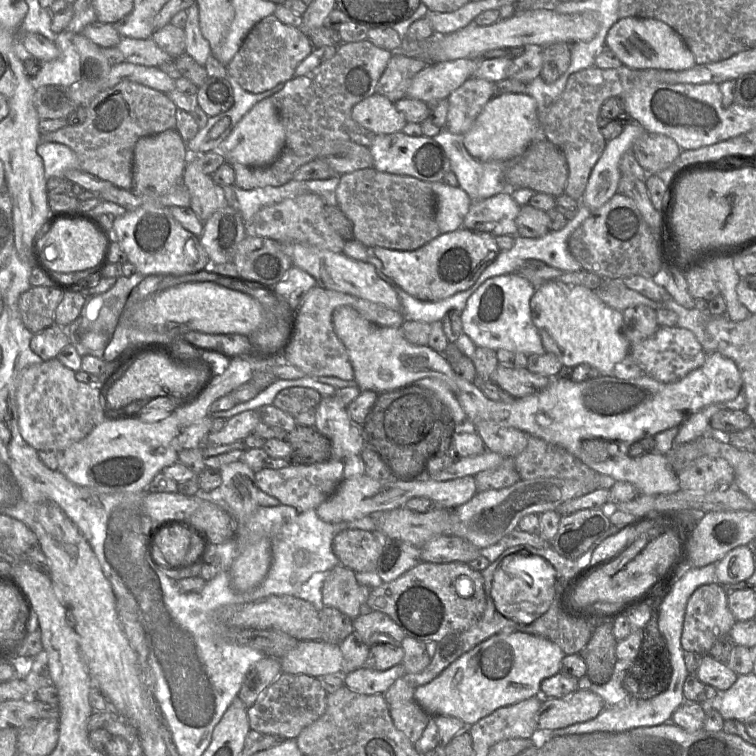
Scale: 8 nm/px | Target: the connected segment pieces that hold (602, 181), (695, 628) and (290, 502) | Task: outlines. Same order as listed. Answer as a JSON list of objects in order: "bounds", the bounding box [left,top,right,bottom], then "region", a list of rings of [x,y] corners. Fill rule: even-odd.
[{"bounds":[581,121,645,212],"region":[[[635,121],[628,123],[619,137],[609,140],[606,147],[591,171],[581,204],[588,207],[591,212],[597,210],[608,202],[617,192],[621,178],[620,161],[623,155],[632,150],[634,143],[645,133],[645,129]]]},{"bounds":[681,582,736,655],"region":[[[717,582],[702,585],[693,592],[686,605],[681,635],[681,646],[685,652],[707,655],[720,636],[730,633],[736,619],[728,607],[727,596],[725,587]]]},{"bounds":[255,458,344,510],"region":[[[331,458],[311,465],[291,464],[281,469],[262,468],[255,472],[256,486],[264,493],[276,498],[282,505],[297,510],[315,510],[327,500],[344,480],[343,460]]]}]

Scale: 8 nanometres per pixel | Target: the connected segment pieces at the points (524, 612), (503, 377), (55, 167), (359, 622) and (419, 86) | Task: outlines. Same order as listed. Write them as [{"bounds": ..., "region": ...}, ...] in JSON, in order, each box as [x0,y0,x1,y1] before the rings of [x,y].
[{"bounds":[491,550,556,624],"region":[[[526,550],[504,557],[495,572],[491,596],[496,609],[518,624],[530,624],[543,615],[555,597],[556,572],[553,566],[539,555]]]},{"bounds":[491,365,551,398],"region":[[[498,365],[491,381],[514,398],[522,398],[545,389],[551,378],[530,372],[527,368]]]},{"bounds":[37,142,80,181],"region":[[[57,142],[40,143],[37,153],[43,160],[46,181],[52,177],[64,178],[65,173],[72,169],[80,169],[80,163],[74,151],[68,146]]]},{"bounds":[353,609,405,647],"region":[[[364,609],[355,620],[353,629],[369,647],[375,644],[400,645],[405,635],[386,614]]]},{"bounds":[407,59,479,102],"region":[[[458,59],[428,63],[417,73],[408,88],[407,97],[422,102],[439,102],[474,76],[479,61]]]}]

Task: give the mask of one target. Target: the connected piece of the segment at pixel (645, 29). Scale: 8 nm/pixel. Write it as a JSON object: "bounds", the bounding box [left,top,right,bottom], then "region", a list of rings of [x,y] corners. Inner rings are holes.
{"bounds":[606,17,696,71],"region":[[[640,17],[620,18],[609,30],[606,45],[631,69],[683,71],[696,65],[695,57],[682,37],[666,23]]]}

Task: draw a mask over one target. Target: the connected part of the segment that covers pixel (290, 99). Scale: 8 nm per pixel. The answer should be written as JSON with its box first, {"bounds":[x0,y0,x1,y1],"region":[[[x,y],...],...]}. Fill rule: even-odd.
{"bounds":[229,40,393,190],"region":[[[367,40],[360,41],[360,42],[352,42],[352,43],[341,43],[337,47],[337,51],[331,59],[325,61],[320,66],[318,66],[311,72],[307,73],[306,75],[299,76],[299,77],[294,76],[291,80],[287,81],[284,84],[284,87],[282,90],[280,90],[278,93],[271,96],[273,104],[278,111],[278,114],[280,116],[280,119],[281,119],[282,124],[285,129],[284,148],[282,149],[282,151],[279,154],[279,156],[277,157],[277,159],[272,164],[265,166],[265,167],[249,167],[249,166],[245,166],[239,162],[229,163],[232,165],[232,167],[234,168],[234,171],[235,171],[235,183],[234,183],[235,186],[238,188],[242,188],[244,190],[255,189],[255,188],[265,187],[265,186],[281,186],[281,185],[289,182],[290,180],[292,180],[294,173],[302,165],[304,165],[312,160],[318,159],[318,158],[324,158],[324,156],[329,154],[329,149],[332,146],[334,146],[335,144],[344,143],[344,142],[353,142],[353,143],[359,144],[361,146],[369,147],[371,145],[371,143],[373,142],[376,135],[372,131],[370,131],[370,130],[362,127],[358,123],[356,123],[352,119],[351,113],[352,113],[352,109],[354,108],[355,105],[357,105],[361,101],[367,99],[368,97],[370,97],[376,93],[376,87],[379,82],[379,79],[381,78],[389,60],[391,59],[392,54],[393,54],[392,52],[378,48]]]}

